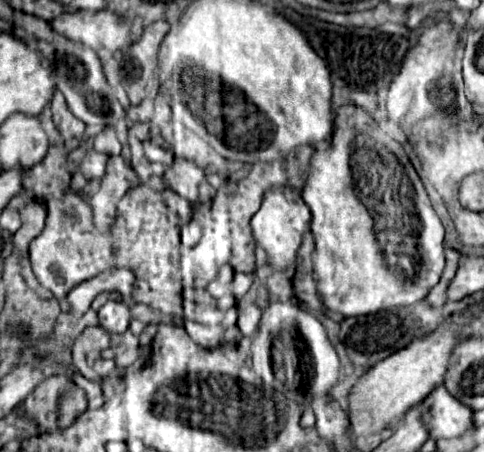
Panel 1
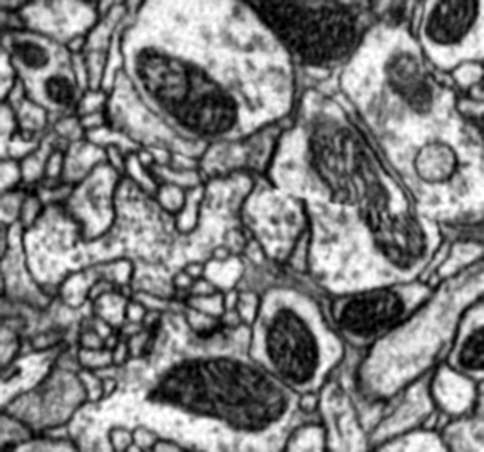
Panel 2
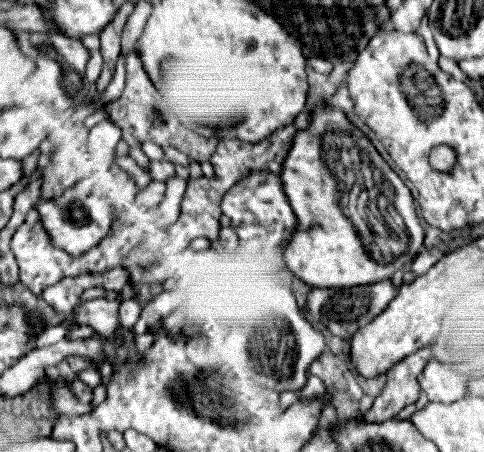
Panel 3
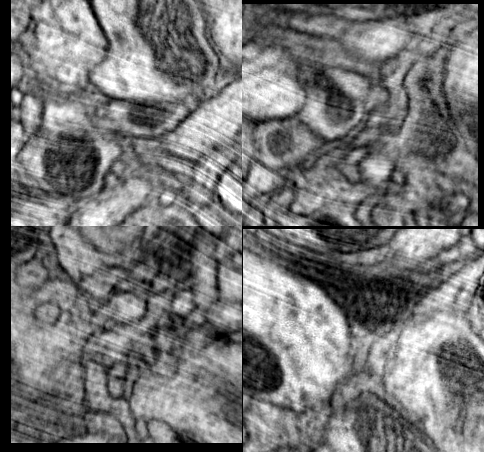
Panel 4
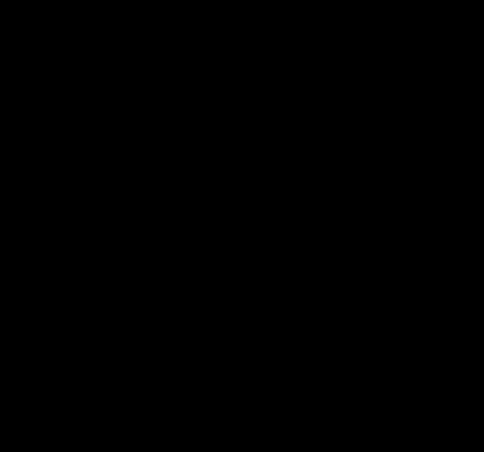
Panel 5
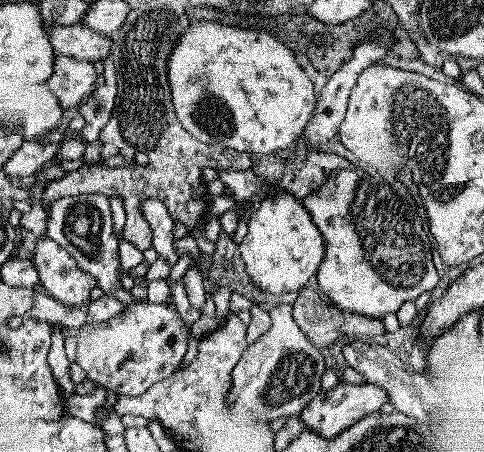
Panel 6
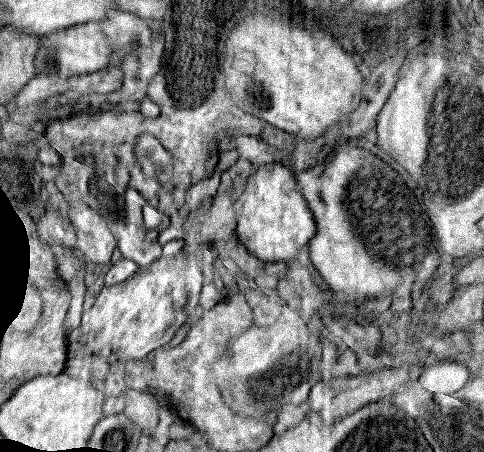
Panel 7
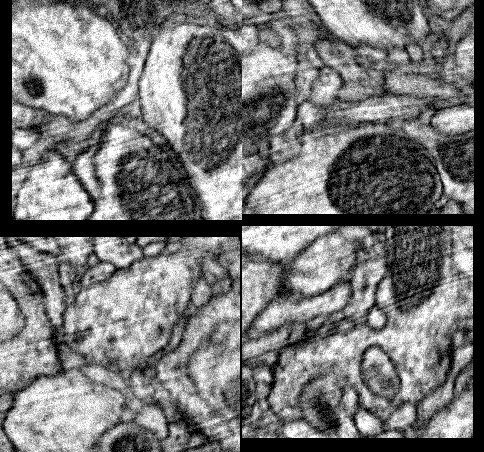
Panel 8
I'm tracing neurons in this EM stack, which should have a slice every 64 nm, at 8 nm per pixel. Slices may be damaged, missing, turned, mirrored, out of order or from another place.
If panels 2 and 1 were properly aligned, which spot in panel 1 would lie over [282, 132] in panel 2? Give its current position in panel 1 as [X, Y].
[321, 156]

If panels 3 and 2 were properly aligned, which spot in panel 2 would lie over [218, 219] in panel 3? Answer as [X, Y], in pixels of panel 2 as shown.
[237, 228]

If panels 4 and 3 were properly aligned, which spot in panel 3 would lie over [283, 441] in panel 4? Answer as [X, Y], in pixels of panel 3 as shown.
[253, 176]

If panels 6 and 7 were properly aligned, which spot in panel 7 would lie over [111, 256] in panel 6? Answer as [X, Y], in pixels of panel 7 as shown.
[134, 214]

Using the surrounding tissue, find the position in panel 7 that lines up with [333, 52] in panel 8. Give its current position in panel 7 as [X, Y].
[335, 316]

